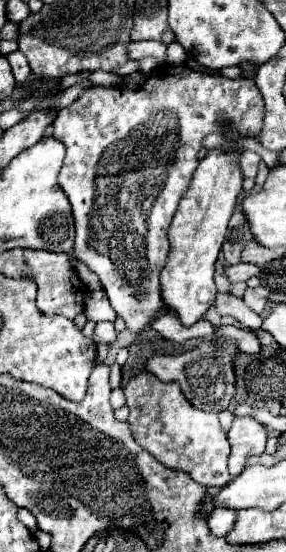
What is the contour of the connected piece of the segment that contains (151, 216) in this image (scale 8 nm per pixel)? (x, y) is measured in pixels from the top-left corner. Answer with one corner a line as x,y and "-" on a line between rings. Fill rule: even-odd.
158,66
158,70
154,70
150,74
150,78
146,80
146,84
138,90
128,90
128,88
102,88
102,86
96,86
96,88
88,88
80,94
78,100
74,100
70,106
66,108
60,108
52,126
54,126
54,138
60,140
64,146
66,146
66,156
64,156
64,164
62,164
62,170
58,174
58,186
64,190
64,194
68,196
70,200
70,206
72,206
72,216
74,216
74,226
76,226
76,242
74,242
74,256
78,260
82,260
92,272
98,274
106,294
108,294
108,300
114,308
114,312
118,314
118,318
124,320
126,328
130,332
142,332
146,326
150,326
150,322
156,318
156,314
162,310
162,298
160,298
160,270
162,266
166,264
166,258
168,258
168,250
170,250
170,244
168,244
168,226
174,218
174,212
176,212
176,206
182,198
182,194
188,190
188,184
190,184
190,178
198,166
198,150
202,148
202,140
206,134
210,132
224,132
224,126
226,122
230,126
234,126
242,136
256,136
262,128
262,114
264,114
264,100
260,96
260,90
256,88
256,84
248,78
236,78
236,80
230,80
230,78
224,78
220,74
216,76
210,76
210,74
204,74
204,72
198,72
198,70
192,70
188,66

